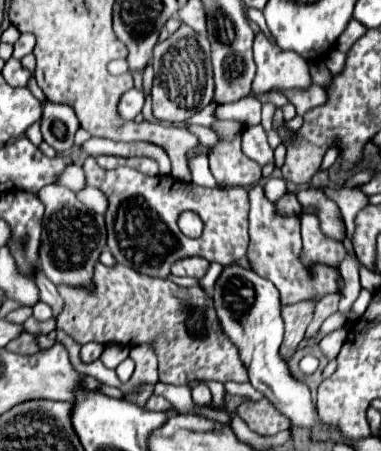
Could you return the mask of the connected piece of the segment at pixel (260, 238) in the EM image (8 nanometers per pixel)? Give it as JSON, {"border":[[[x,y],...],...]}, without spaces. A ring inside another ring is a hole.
{"border":[[[254,184],[248,192],[250,196],[250,246],[248,246],[248,258],[252,262],[252,268],[262,278],[268,278],[278,290],[282,304],[294,304],[300,300],[316,298],[320,300],[328,292],[336,292],[336,278],[338,272],[328,266],[314,266],[314,276],[308,274],[304,264],[300,262],[300,218],[280,218],[274,212],[274,204],[266,198],[264,188],[260,184]]]}

